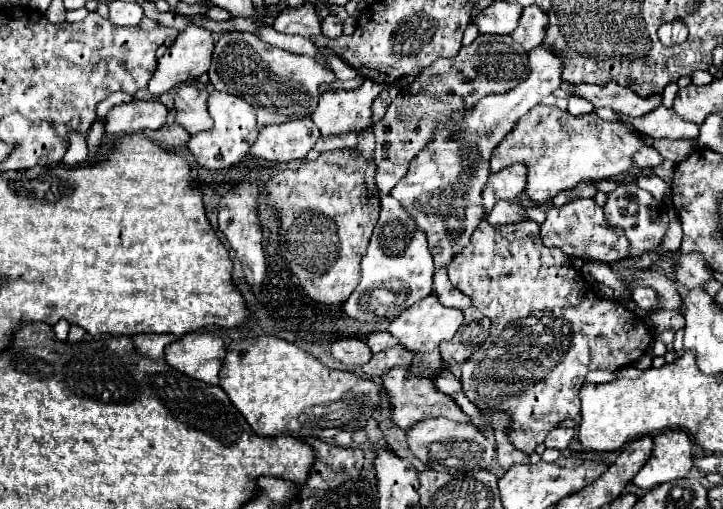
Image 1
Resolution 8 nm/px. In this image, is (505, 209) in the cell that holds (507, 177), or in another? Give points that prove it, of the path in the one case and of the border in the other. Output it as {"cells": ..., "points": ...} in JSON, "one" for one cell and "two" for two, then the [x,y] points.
{"cells":"two","points":[[485,215],[489,214],[489,211],[494,207],[494,204],[498,200],[514,199]]}

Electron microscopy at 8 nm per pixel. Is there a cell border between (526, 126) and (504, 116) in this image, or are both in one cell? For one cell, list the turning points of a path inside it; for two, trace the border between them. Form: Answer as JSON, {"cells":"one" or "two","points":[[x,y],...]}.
{"cells":"two","points":[[491,172],[489,161],[494,148],[506,137],[506,134],[509,134],[514,129],[516,122],[522,116],[525,116],[530,110],[540,105]]}

